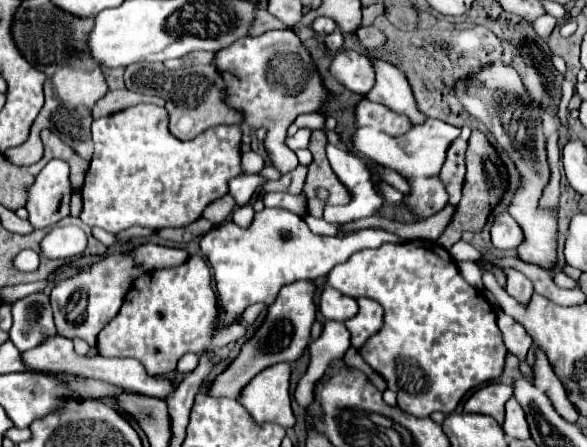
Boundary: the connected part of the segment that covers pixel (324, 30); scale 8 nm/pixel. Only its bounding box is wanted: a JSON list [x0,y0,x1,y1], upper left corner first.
[312,18,336,36]

